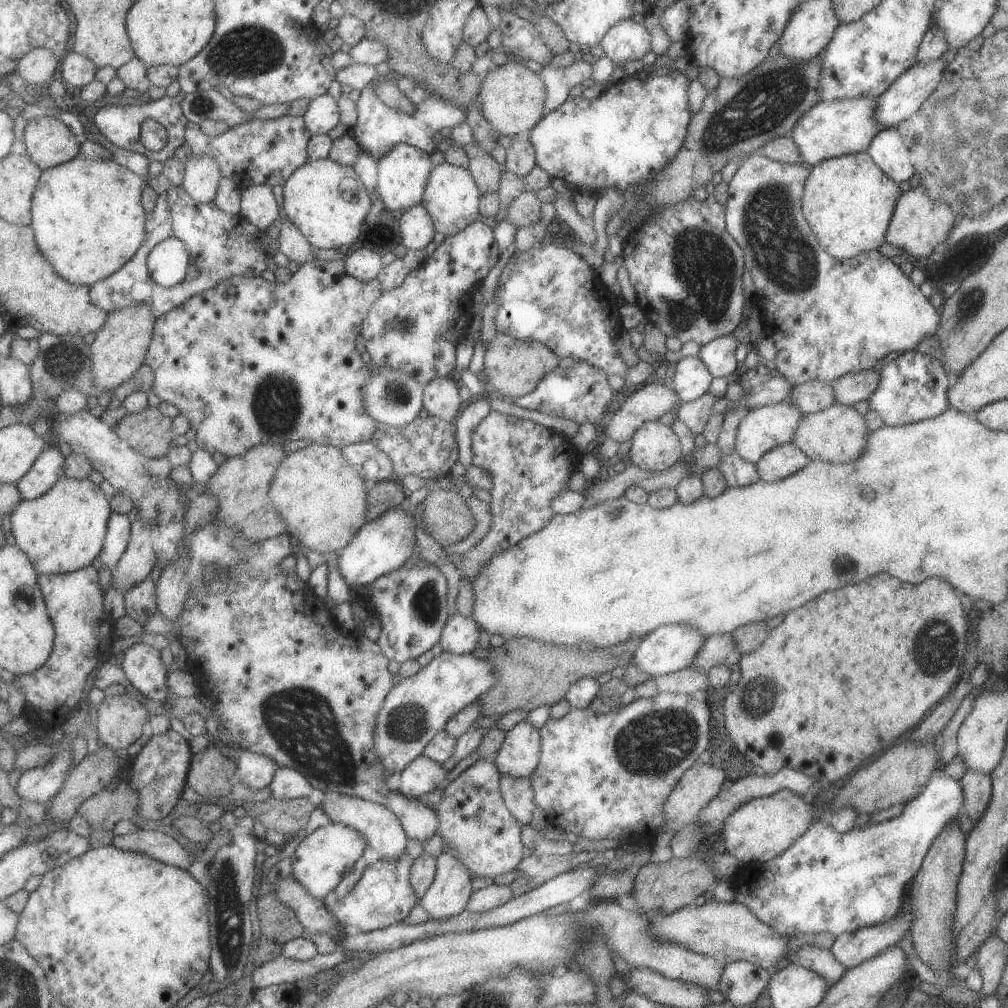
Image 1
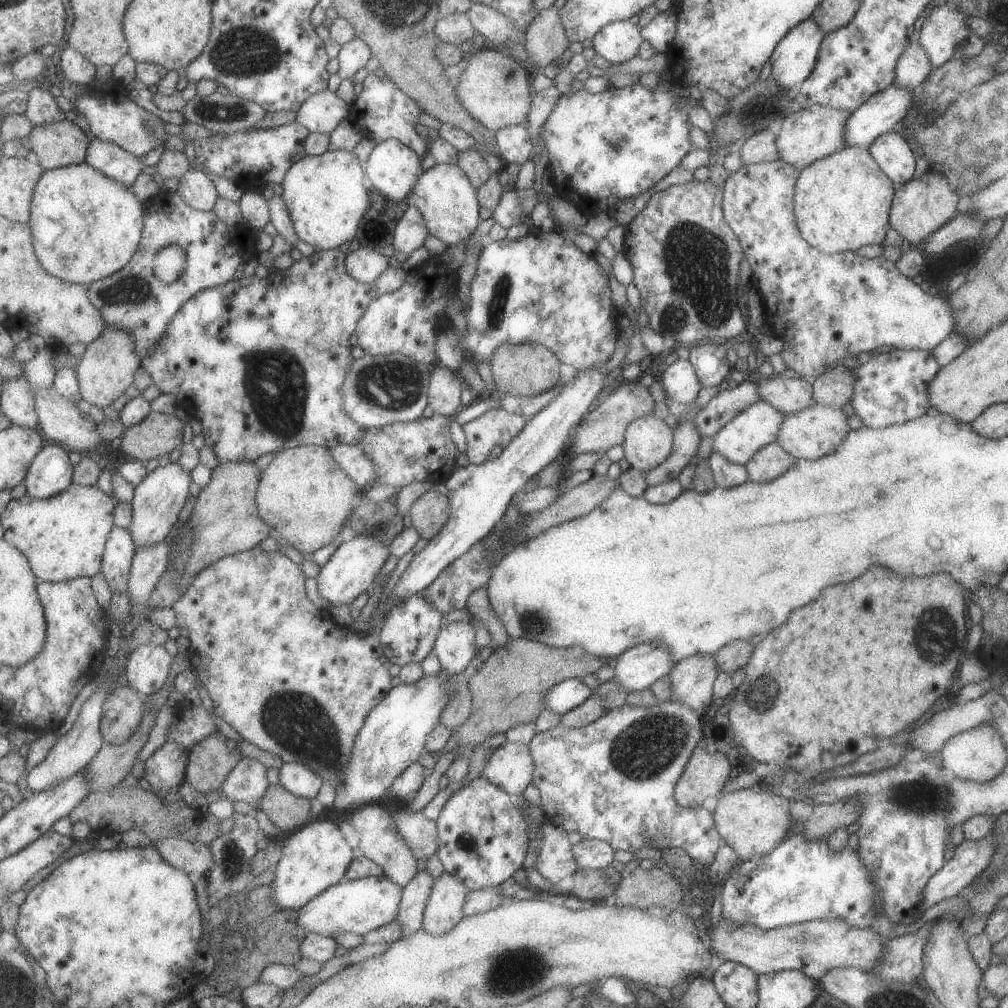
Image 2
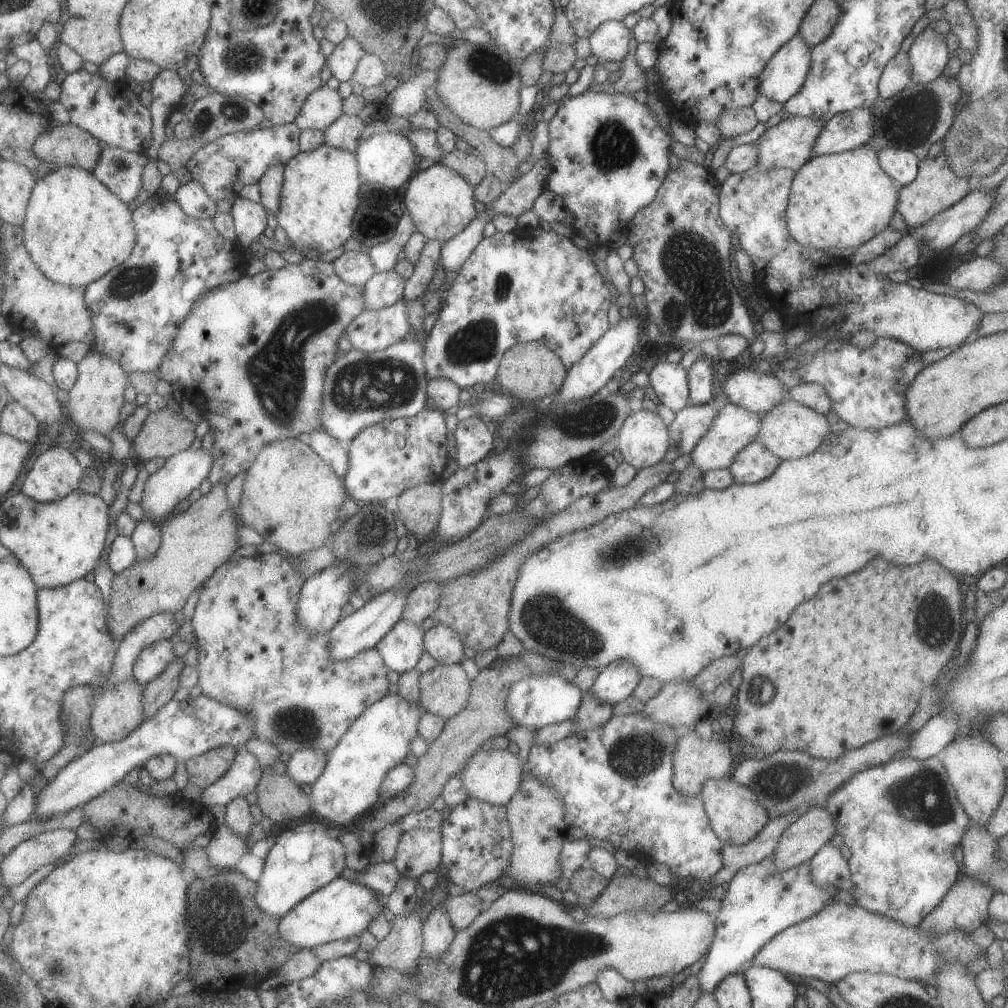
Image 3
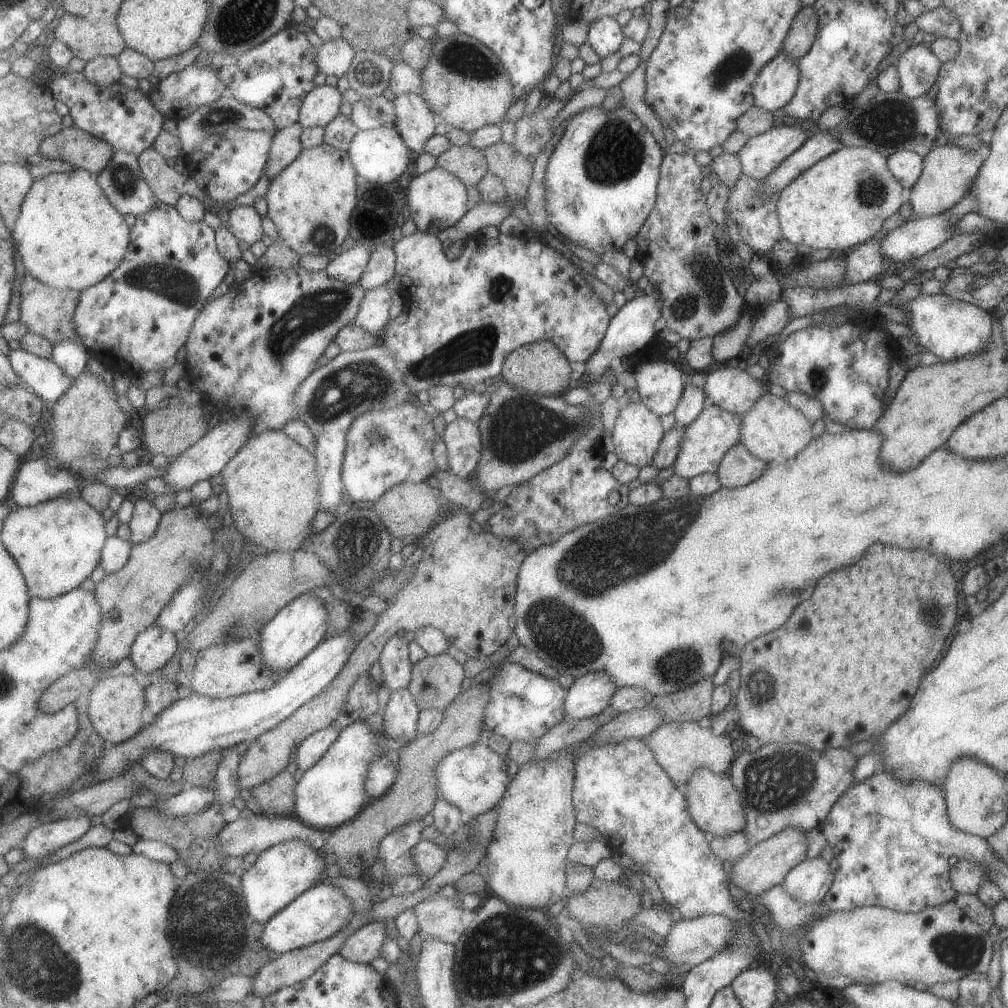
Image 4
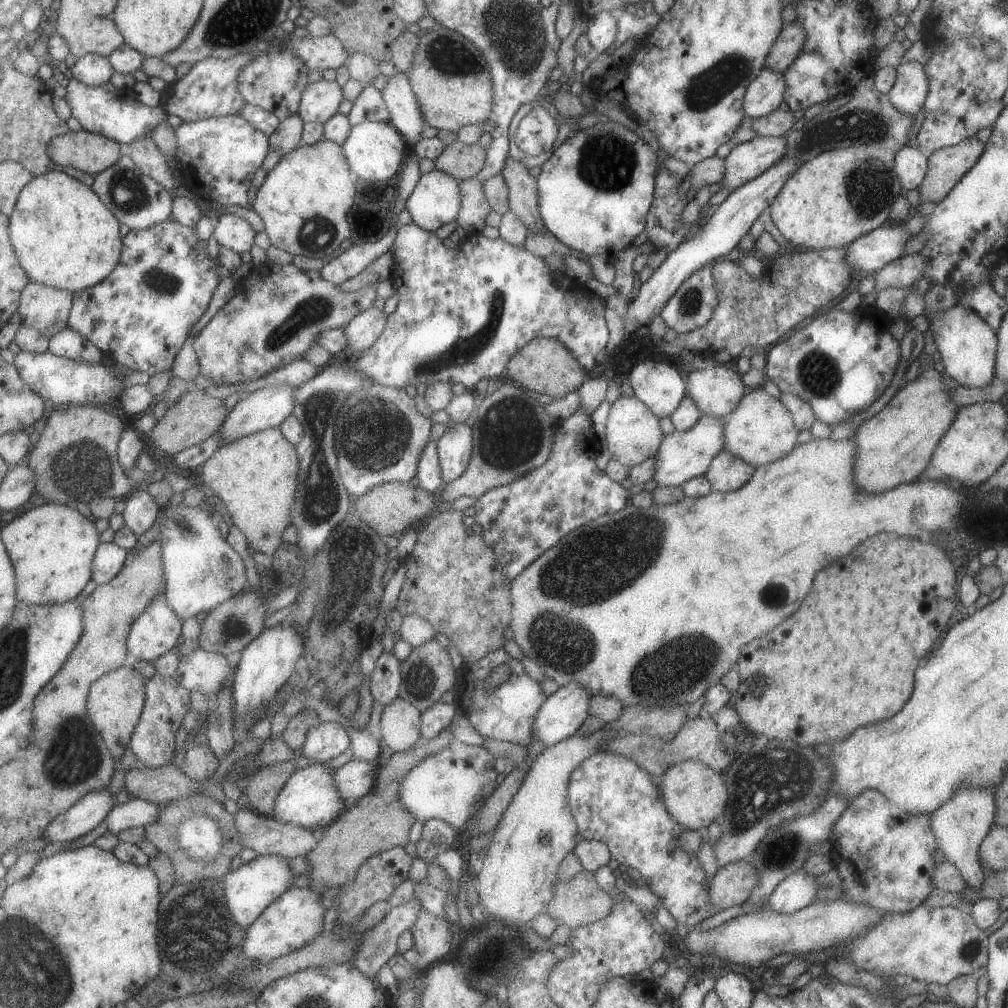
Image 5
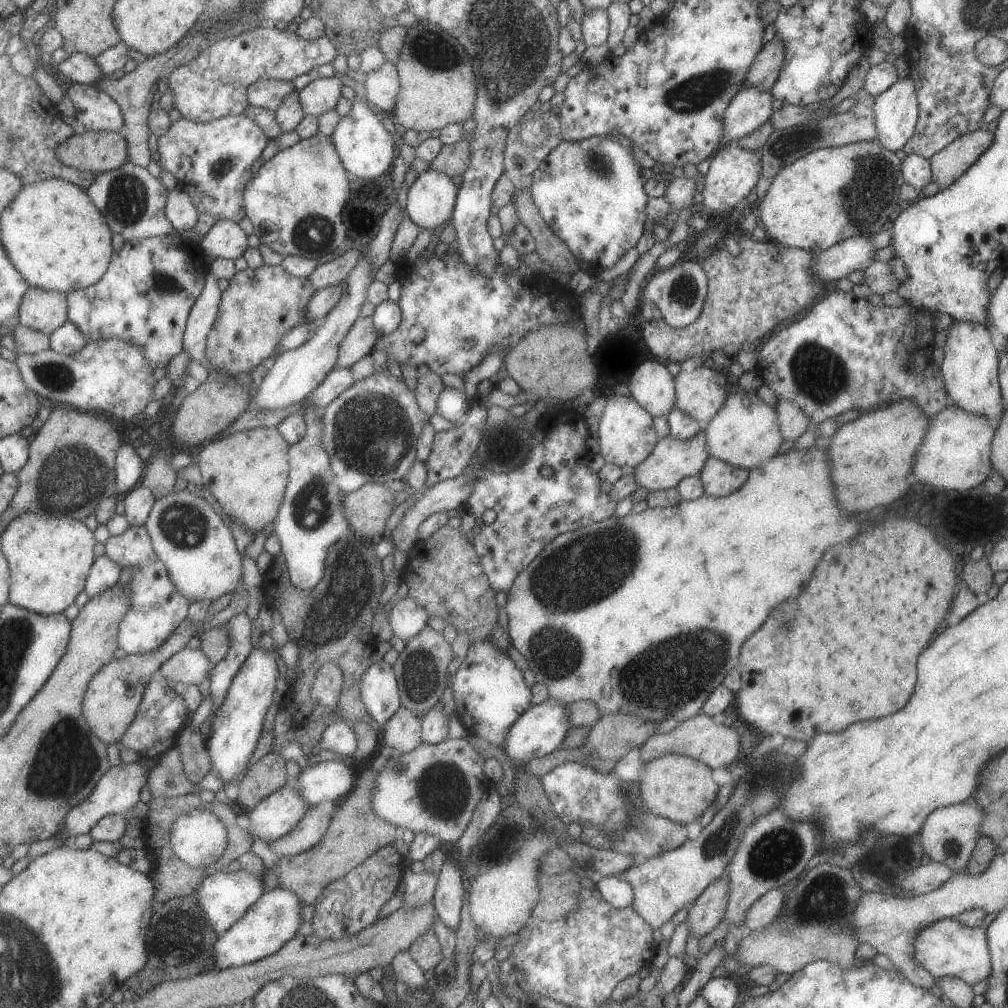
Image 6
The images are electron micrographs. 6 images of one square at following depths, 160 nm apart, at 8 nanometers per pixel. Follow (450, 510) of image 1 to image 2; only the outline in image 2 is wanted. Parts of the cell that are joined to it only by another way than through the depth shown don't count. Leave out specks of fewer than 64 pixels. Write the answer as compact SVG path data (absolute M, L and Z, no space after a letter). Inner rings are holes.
M432 488L411 505L411 522L422 538L428 541L441 531L443 524L449 519L449 514L449 497L433 491Z

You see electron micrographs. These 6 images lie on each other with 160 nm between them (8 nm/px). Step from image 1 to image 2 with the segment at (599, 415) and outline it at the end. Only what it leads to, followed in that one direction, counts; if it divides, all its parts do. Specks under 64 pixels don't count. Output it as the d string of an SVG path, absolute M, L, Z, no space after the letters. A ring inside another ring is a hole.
M559 377L558 381L541 394L536 394L530 397L520 397L513 395L499 395L499 408L506 410L509 413L524 416L525 419L530 419L535 416L543 407L546 407L556 396L561 392L564 384L571 379Z

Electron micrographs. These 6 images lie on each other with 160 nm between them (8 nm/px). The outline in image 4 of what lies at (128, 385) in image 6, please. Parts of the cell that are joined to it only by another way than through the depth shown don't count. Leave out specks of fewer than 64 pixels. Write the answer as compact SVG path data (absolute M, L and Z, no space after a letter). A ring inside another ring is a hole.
M21 347L11 351L8 357L23 382L43 400L57 402L74 383L52 358L38 357Z

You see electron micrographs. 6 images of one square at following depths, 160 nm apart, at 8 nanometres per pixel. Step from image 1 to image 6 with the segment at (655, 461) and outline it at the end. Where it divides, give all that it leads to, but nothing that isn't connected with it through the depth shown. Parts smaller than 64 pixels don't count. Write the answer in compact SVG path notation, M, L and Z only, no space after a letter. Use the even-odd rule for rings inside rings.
M614 395L606 399L607 404L599 420L599 455L605 463L618 468L632 470L651 454L658 442L653 430L652 417L630 396Z

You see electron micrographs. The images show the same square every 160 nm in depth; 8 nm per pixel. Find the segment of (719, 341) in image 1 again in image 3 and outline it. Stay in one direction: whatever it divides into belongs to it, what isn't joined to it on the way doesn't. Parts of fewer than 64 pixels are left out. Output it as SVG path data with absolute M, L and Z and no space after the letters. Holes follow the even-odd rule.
M697 357L687 368L688 397L693 405L709 403L716 398L713 376L717 368L709 357Z

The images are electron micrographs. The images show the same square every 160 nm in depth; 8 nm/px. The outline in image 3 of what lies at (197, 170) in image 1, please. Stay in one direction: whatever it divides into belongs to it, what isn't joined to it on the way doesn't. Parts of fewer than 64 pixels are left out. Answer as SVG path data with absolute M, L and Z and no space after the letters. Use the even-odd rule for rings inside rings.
M199 180L182 184L175 193L183 210L198 219L213 219L217 214L217 202Z

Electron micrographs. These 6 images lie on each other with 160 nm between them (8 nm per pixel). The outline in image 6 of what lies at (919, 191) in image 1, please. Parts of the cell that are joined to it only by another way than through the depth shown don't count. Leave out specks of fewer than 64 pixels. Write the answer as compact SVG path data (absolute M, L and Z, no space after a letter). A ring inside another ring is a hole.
M983 127L979 130L958 136L954 141L951 141L947 146L939 150L939 152L928 158L931 182L935 182L939 190L953 184L989 148L992 140L993 135L991 132L985 130Z

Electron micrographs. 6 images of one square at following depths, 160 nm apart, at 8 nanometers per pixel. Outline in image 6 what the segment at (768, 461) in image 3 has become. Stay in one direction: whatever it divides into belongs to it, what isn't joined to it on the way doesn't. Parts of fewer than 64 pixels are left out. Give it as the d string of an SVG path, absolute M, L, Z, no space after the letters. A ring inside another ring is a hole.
M708 457L698 477L703 495L725 497L740 488L748 480L748 472L727 462Z

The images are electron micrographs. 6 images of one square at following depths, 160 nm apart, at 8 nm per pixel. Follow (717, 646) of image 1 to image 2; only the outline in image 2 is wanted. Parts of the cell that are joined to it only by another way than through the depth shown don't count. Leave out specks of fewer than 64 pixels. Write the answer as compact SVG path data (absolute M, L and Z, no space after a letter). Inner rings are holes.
M691 655L677 661L668 672L671 699L689 705L699 716L711 702L712 684L719 671L714 655Z

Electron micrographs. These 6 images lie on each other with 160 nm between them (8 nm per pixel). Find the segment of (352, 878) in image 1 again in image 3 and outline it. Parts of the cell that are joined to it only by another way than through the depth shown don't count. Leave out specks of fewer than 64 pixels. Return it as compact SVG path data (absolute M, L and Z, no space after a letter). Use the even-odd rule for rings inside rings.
M307 822L283 831L266 857L265 869L257 888L258 905L277 920L293 910L302 900L341 877L347 868L347 852L338 833L323 822ZM395 860L369 863L366 868L354 874L355 881L370 886L385 896L389 896L395 890L399 879L400 870Z

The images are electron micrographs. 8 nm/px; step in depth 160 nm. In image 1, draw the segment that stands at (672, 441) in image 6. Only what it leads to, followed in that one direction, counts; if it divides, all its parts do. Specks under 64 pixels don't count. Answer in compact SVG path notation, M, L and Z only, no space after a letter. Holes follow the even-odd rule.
M779 401L774 405L761 405L749 409L740 420L734 438L735 452L747 462L756 463L768 450L776 446L791 443L797 423L803 416L797 407L792 407L787 401Z

